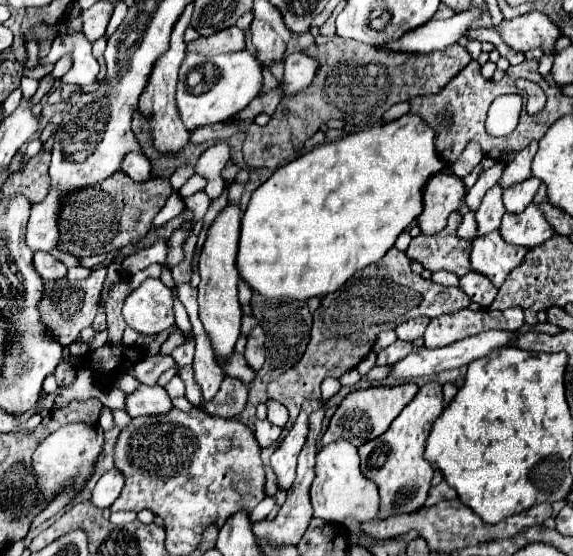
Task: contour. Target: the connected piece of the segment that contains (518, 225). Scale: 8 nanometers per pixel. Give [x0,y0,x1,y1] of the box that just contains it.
[499,204,555,248]

